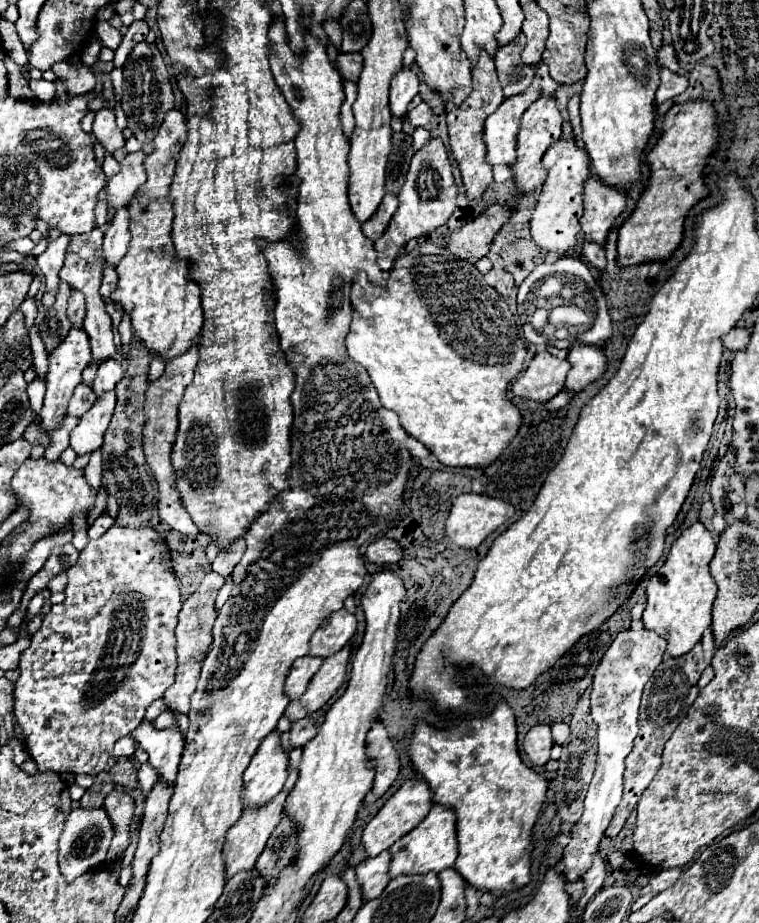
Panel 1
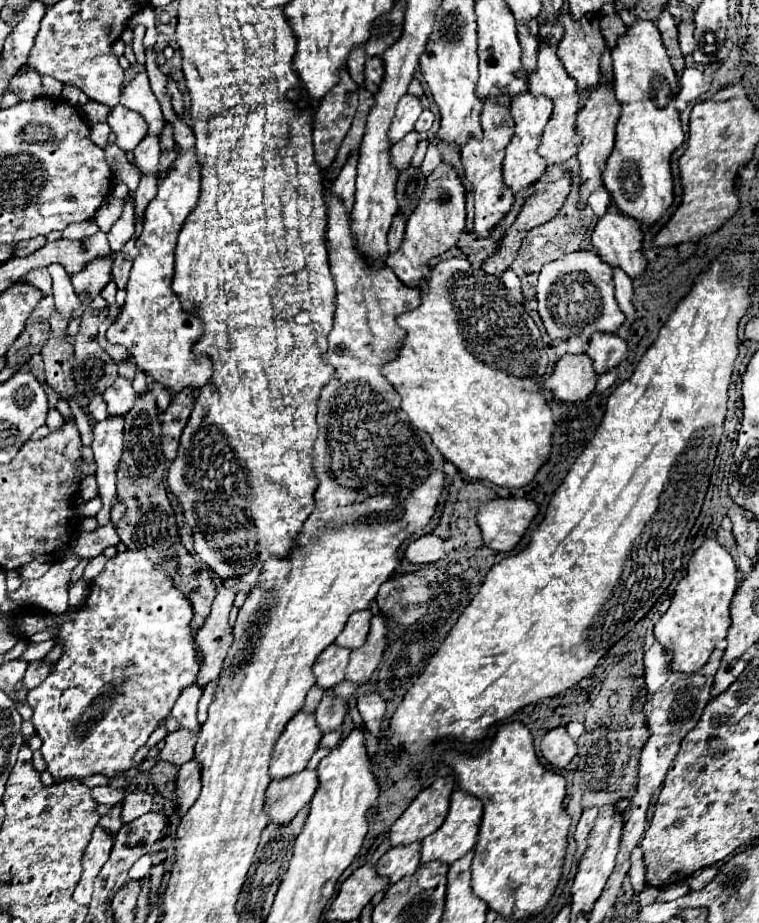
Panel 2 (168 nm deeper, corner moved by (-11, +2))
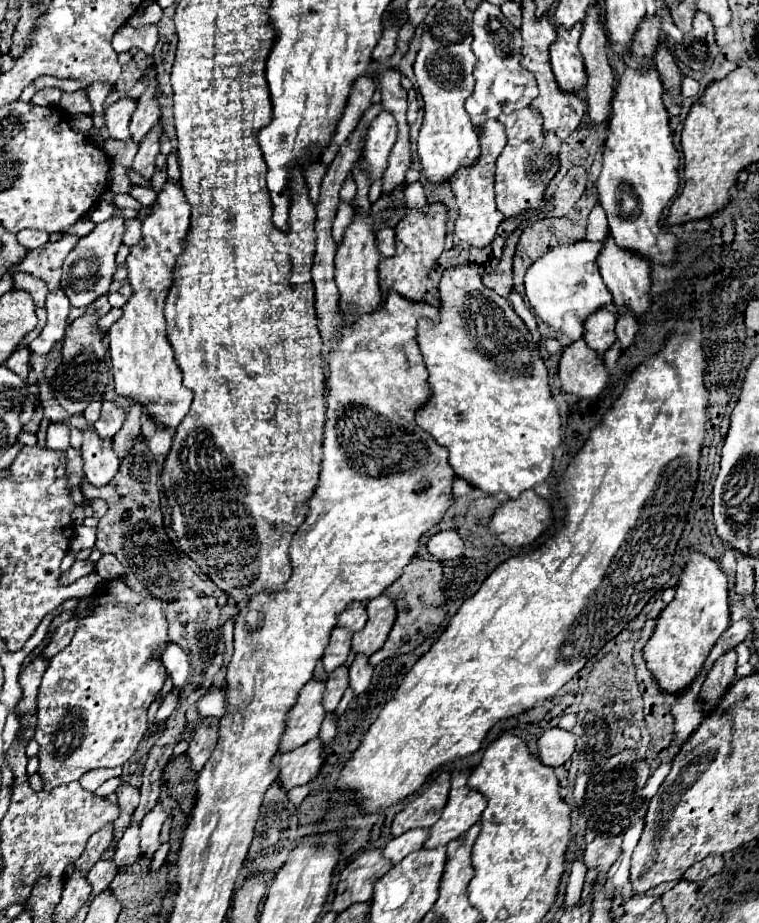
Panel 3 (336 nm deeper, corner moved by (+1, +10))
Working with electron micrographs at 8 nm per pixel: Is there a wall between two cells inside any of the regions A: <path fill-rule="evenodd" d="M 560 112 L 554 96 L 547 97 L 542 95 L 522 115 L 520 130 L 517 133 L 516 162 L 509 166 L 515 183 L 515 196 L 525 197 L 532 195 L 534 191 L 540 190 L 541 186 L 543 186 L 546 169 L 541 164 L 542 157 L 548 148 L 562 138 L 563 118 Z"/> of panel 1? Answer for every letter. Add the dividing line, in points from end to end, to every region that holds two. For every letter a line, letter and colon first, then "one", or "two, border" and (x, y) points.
A: one

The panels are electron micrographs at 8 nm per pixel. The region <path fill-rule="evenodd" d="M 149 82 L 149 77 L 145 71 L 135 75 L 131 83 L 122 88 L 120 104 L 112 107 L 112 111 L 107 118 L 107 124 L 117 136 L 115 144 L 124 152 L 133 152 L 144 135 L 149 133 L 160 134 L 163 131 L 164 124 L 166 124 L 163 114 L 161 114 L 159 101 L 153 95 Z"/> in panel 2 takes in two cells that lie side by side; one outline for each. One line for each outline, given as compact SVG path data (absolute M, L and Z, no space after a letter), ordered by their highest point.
M145 71L135 75L131 83L122 88L120 104L143 116L147 121L149 133L160 134L166 121L163 119L159 101L153 95L149 82Z
M121 104L112 107L107 124L117 136L115 144L124 152L133 152L140 143L140 139L149 134L145 118Z

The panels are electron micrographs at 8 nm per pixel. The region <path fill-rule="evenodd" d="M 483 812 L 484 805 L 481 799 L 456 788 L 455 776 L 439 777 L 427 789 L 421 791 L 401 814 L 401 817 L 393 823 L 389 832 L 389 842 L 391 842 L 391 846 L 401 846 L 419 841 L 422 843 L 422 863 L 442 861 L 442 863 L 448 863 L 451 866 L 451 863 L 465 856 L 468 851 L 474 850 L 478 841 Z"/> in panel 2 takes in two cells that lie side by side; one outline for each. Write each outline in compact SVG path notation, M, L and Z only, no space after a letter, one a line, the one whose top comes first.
M455 776L439 777L421 791L393 823L389 832L391 846L422 841L441 828L449 812L451 795L456 788Z
M454 788L445 822L443 822L438 831L431 833L431 835L420 841L422 843L422 863L442 861L442 863L448 863L451 866L451 863L465 856L468 851L474 850L475 844L478 841L483 812L484 805L481 799L474 795L469 795L467 792L460 791L458 788Z

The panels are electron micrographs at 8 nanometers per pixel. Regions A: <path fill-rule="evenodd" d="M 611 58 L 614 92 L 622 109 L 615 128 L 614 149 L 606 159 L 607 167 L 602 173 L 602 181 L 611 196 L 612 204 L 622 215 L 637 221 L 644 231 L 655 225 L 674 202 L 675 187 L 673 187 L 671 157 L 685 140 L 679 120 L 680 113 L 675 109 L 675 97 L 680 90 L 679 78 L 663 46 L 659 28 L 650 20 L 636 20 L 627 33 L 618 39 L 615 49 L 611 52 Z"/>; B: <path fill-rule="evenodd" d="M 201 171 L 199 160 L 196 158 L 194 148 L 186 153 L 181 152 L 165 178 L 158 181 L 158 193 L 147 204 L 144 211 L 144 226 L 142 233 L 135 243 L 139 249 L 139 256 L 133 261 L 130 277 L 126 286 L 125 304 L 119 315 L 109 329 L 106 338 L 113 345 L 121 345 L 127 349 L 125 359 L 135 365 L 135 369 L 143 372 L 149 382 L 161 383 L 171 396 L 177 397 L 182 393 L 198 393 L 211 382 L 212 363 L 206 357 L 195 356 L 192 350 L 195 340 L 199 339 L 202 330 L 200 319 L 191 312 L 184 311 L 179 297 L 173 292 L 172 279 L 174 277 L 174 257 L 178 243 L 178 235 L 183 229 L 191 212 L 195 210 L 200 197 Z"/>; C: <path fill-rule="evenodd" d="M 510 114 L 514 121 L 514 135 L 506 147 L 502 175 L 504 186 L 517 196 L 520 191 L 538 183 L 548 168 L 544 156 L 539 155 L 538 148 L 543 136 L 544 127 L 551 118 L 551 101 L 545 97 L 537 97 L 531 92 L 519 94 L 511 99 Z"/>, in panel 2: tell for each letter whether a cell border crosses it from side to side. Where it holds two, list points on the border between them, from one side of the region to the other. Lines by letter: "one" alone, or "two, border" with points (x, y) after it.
A: one
B: one
C: one

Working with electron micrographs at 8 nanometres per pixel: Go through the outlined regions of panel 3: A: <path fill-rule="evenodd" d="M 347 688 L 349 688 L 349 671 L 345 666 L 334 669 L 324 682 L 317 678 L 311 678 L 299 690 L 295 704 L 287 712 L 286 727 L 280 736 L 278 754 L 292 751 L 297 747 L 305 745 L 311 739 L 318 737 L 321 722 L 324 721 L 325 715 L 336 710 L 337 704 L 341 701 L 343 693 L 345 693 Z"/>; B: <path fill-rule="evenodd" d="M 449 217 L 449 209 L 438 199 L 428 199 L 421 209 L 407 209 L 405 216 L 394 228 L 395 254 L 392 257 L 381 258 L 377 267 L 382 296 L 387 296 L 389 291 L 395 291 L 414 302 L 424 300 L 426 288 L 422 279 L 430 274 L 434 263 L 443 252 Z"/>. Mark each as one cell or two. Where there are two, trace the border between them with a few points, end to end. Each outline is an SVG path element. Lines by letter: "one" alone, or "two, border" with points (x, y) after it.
A: two, border (324, 681), (321, 703), (326, 713)
B: one

